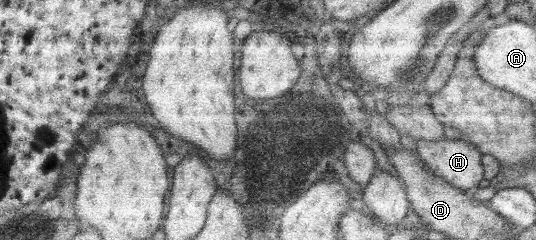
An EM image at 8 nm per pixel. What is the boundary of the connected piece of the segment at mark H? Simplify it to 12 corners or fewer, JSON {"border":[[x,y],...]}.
{"border":[[415,140],[415,154],[464,192],[482,179],[465,140]]}

